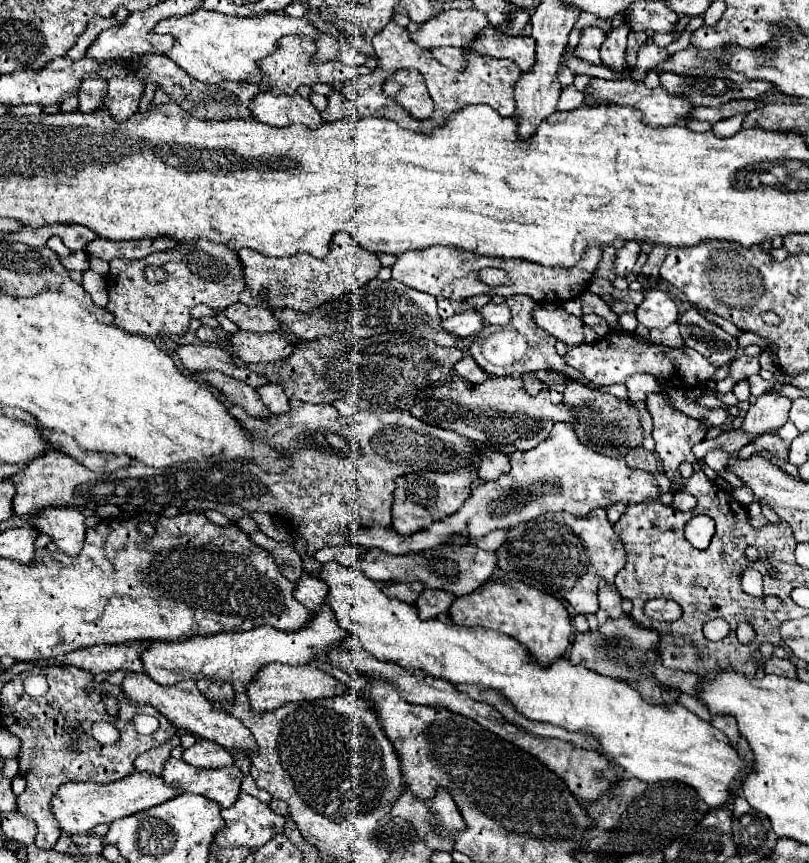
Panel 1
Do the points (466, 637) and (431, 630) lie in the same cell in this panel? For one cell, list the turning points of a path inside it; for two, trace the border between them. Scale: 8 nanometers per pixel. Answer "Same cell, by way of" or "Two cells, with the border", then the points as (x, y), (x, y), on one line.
Same cell, by way of (453, 637)

